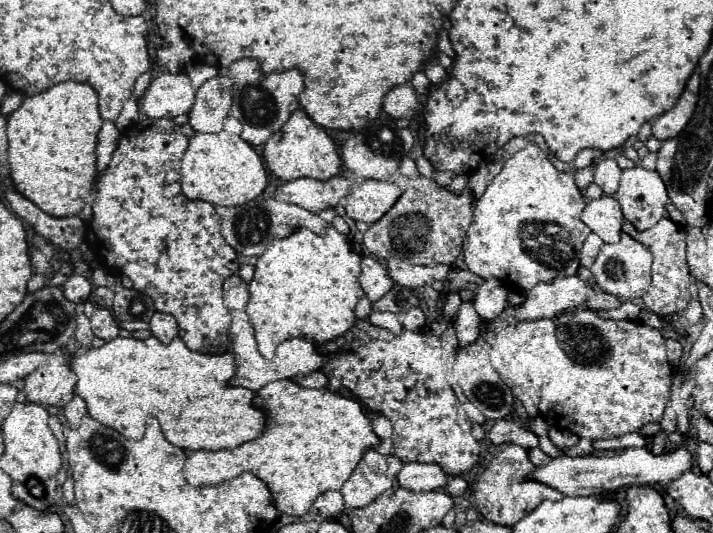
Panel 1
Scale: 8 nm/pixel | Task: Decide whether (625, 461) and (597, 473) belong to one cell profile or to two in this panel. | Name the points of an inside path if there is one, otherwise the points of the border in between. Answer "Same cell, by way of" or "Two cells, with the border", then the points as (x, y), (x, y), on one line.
Same cell, by way of (601, 476)

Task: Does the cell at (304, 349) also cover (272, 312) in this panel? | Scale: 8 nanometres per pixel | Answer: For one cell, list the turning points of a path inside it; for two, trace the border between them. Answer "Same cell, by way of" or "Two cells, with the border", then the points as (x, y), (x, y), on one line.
Two cells, with the border (274, 357), (278, 344), (281, 344), (282, 342), (284, 342), (284, 340), (288, 340), (288, 338), (309, 338), (312, 339), (317, 345)

